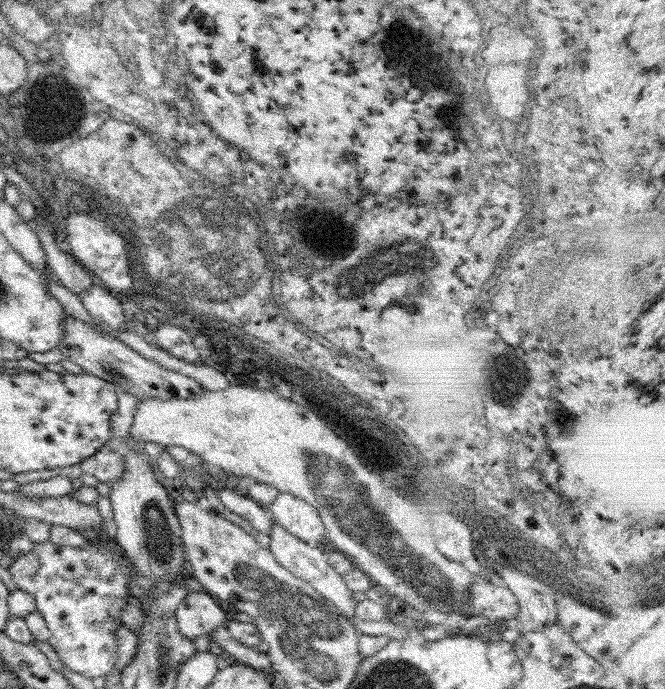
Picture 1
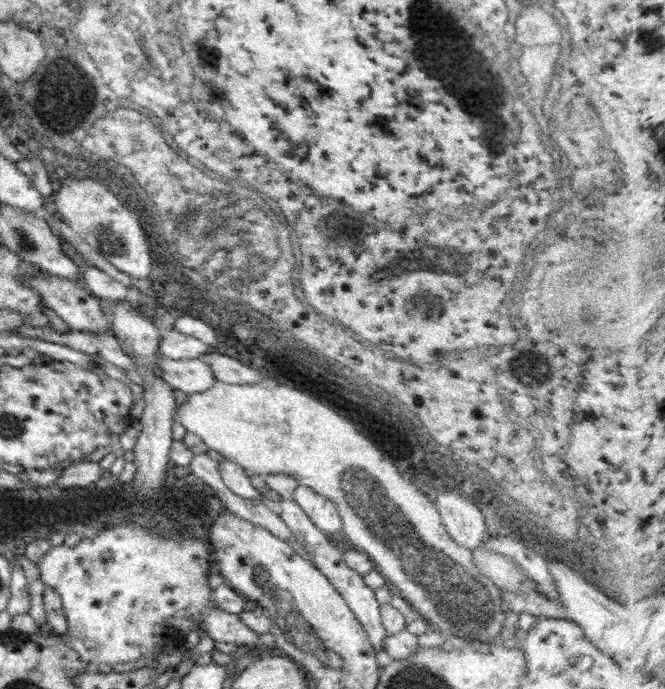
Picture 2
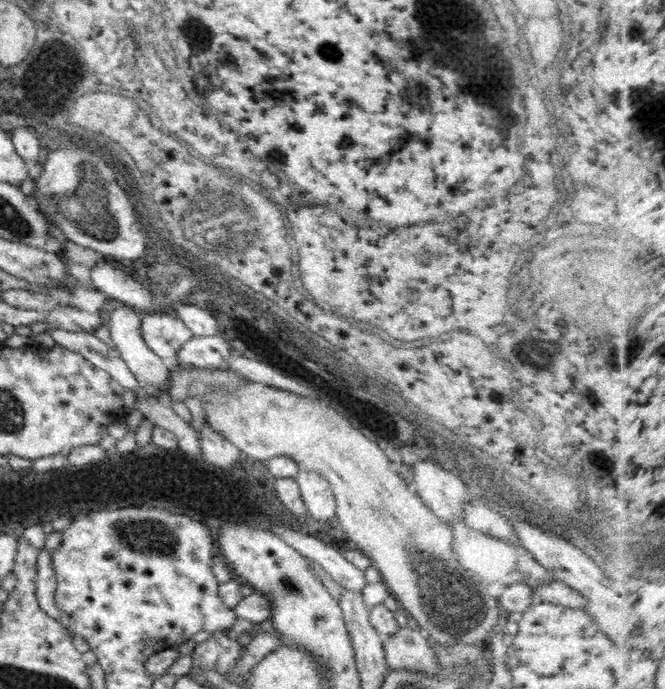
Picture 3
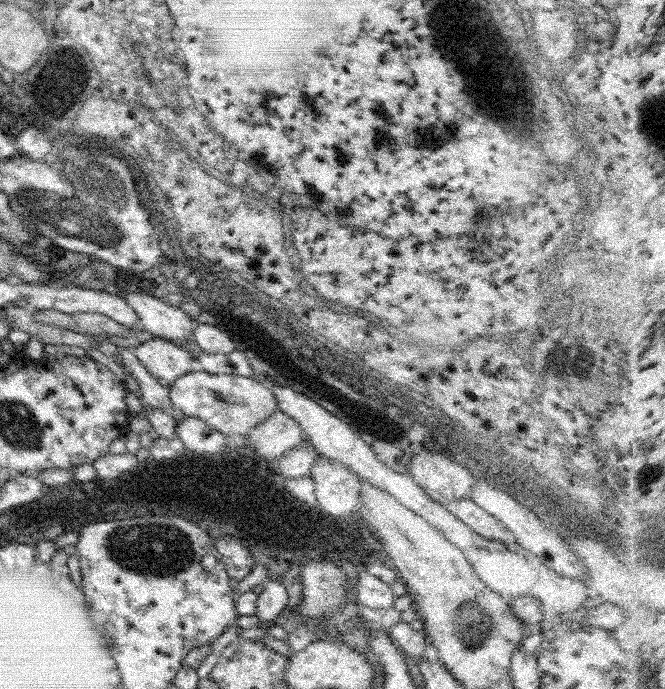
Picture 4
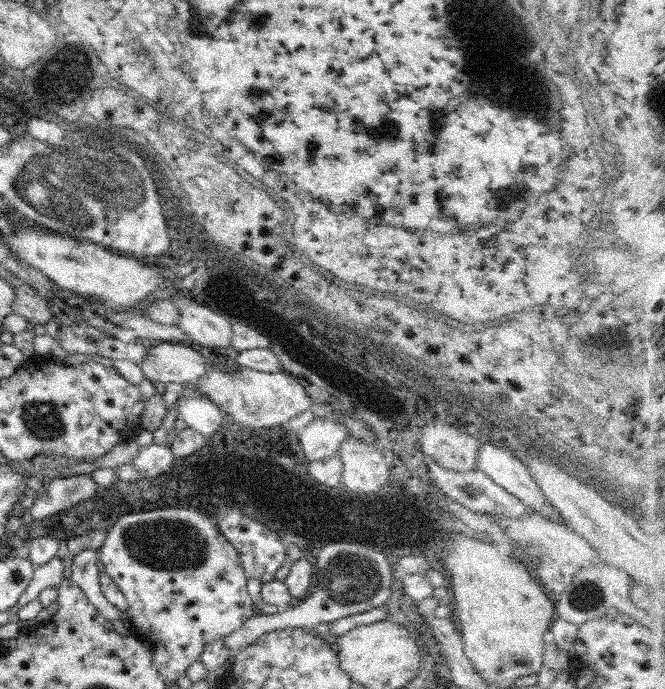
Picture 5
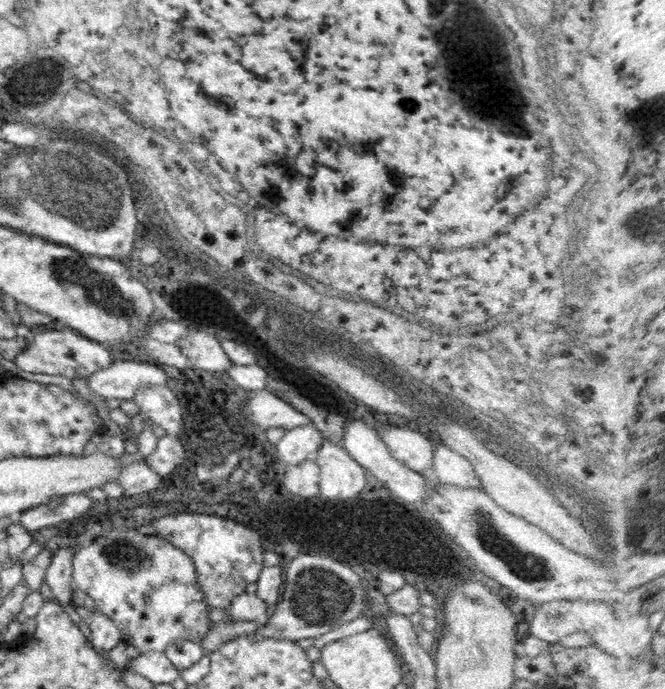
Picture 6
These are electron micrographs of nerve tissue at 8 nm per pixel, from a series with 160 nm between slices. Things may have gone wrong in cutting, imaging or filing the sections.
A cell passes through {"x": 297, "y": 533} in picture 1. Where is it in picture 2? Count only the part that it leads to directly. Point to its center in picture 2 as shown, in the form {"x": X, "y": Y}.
{"x": 323, "y": 513}

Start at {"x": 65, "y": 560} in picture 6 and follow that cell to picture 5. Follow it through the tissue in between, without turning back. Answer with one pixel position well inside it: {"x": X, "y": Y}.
{"x": 85, "y": 572}

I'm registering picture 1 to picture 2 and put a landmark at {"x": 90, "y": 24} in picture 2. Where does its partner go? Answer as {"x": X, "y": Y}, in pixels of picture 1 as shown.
{"x": 70, "y": 33}

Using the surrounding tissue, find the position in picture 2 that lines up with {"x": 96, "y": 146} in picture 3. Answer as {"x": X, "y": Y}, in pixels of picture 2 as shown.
{"x": 105, "y": 160}

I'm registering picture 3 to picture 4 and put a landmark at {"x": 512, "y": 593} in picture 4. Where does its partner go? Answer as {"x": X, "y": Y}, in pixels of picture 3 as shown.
{"x": 498, "y": 580}

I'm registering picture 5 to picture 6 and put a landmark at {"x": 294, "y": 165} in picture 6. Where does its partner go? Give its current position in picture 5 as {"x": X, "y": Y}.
{"x": 323, "y": 150}

